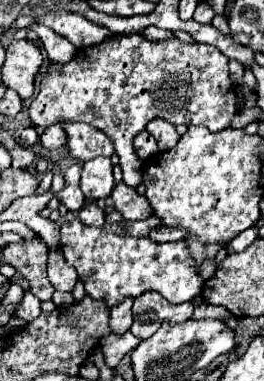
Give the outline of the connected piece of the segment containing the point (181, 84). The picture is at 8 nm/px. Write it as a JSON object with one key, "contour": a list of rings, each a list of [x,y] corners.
{"contour":[[[133,33],[133,35],[113,35],[97,45],[91,45],[87,49],[79,49],[77,55],[61,69],[61,71],[53,71],[53,73],[47,73],[41,81],[41,87],[39,87],[39,95],[37,99],[33,99],[31,107],[29,107],[29,115],[33,119],[33,123],[41,125],[41,127],[49,127],[51,123],[67,123],[67,121],[83,121],[83,123],[89,123],[97,129],[101,129],[105,135],[111,137],[113,145],[115,145],[115,151],[119,155],[119,165],[123,169],[123,181],[129,185],[129,187],[137,187],[143,183],[143,173],[141,173],[141,163],[137,161],[137,155],[133,151],[133,137],[143,131],[147,127],[149,121],[153,119],[165,119],[173,125],[181,125],[181,123],[193,123],[193,125],[205,125],[209,131],[221,131],[225,127],[229,127],[229,121],[233,119],[233,115],[237,113],[237,89],[233,87],[231,79],[229,79],[229,58],[223,55],[218,48],[208,45],[208,49],[204,49],[203,44],[197,43],[195,40],[190,43],[185,43],[181,39],[165,39],[165,41],[149,41],[145,39],[143,35],[139,33]]]}

